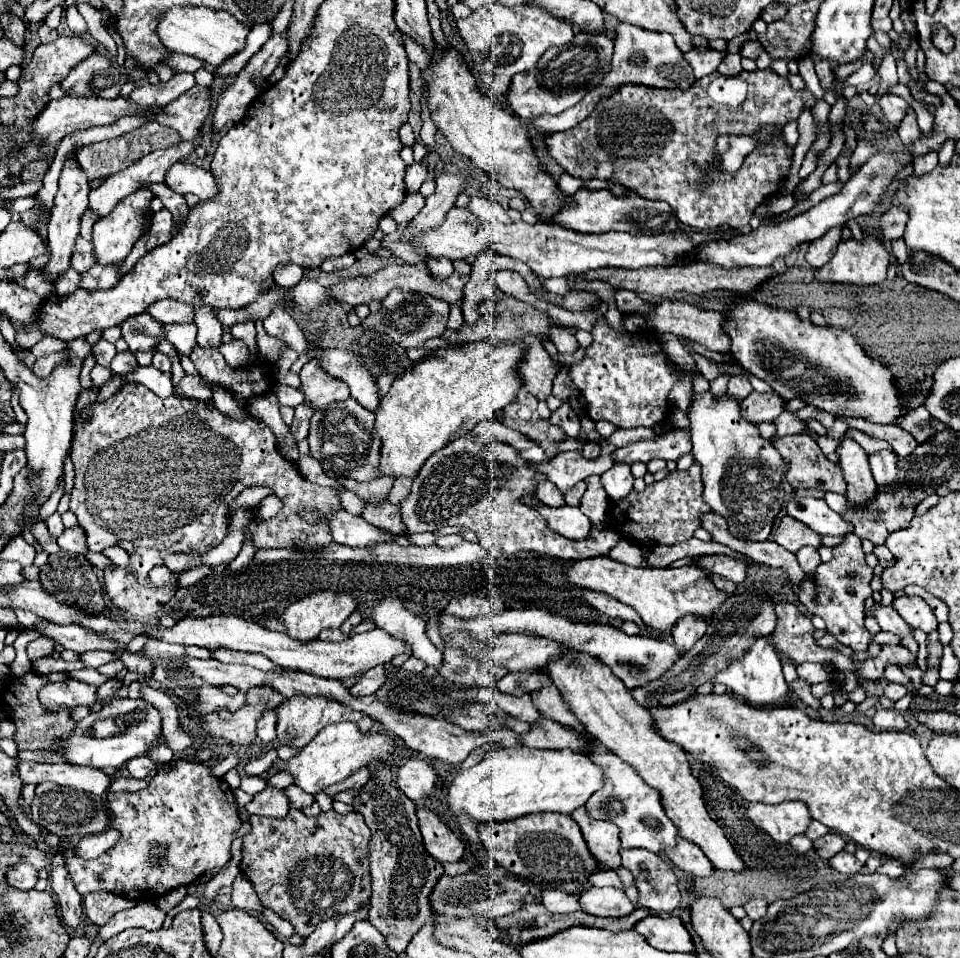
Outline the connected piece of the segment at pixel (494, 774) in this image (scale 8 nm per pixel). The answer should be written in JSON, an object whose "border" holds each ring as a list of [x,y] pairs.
{"border":[[[500,747],[488,751],[480,763],[458,771],[450,793],[450,813],[468,813],[474,823],[510,821],[528,813],[566,813],[586,805],[588,797],[602,787],[602,771],[590,759],[572,749]]]}

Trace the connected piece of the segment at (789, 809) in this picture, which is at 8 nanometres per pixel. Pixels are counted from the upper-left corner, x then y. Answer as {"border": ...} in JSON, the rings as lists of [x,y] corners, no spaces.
{"border":[[[782,801],[776,805],[750,803],[746,813],[756,827],[766,831],[778,843],[788,843],[792,837],[802,835],[812,821],[808,809],[800,801]]]}

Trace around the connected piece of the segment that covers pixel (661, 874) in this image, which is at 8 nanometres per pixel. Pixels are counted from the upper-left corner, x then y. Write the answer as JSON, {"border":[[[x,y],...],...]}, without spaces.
{"border":[[[620,849],[622,865],[632,871],[640,893],[638,907],[650,913],[672,913],[680,905],[676,875],[666,861],[646,849]]]}

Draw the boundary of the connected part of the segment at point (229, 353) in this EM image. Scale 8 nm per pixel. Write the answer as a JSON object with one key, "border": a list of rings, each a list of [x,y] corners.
{"border":[[[232,339],[230,343],[222,343],[220,351],[226,355],[226,363],[230,367],[246,367],[250,363],[250,351],[242,339]]]}

